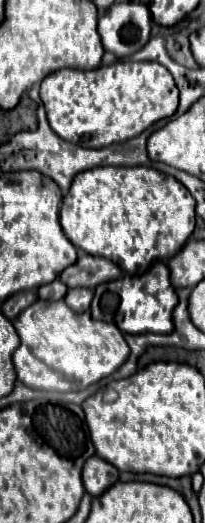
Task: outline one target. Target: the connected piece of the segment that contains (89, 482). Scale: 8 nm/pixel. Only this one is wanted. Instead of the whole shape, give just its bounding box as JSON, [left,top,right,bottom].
[83,456,119,496]

